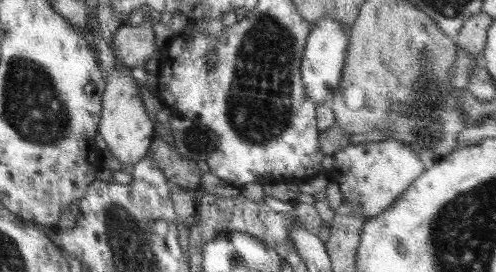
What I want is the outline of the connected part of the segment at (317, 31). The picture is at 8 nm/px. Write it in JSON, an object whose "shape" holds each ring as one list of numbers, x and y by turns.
{"shape":[[323,16,312,25,301,61,301,80,305,96,319,105,331,101,341,82,346,51,349,46,349,28,343,28,331,16]]}

